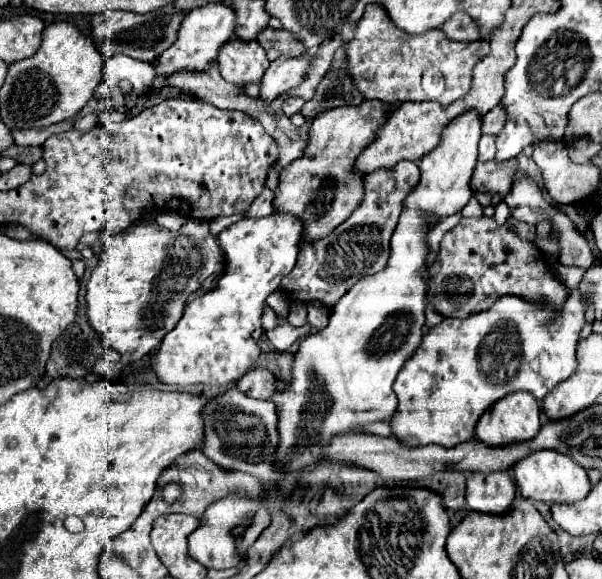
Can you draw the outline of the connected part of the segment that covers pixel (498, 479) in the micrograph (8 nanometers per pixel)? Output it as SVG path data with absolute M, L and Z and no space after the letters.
M508 471L466 473L466 503L478 513L506 513L516 497L516 485Z

